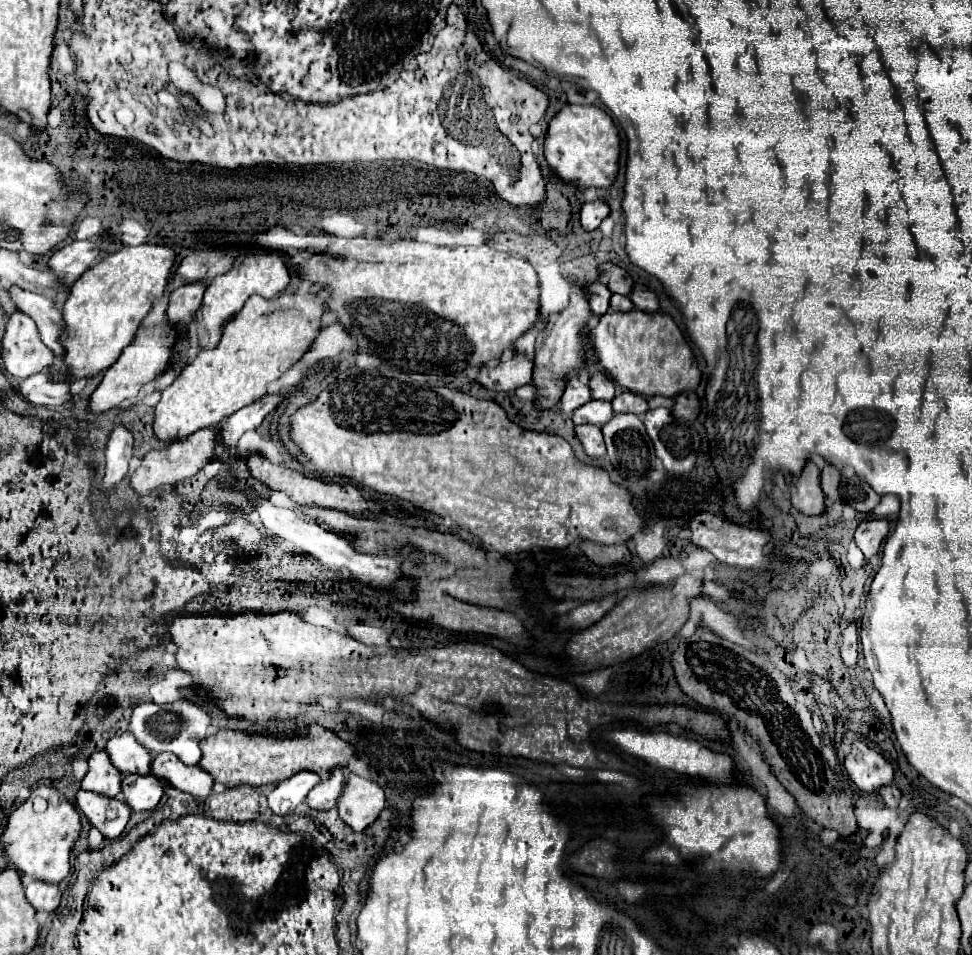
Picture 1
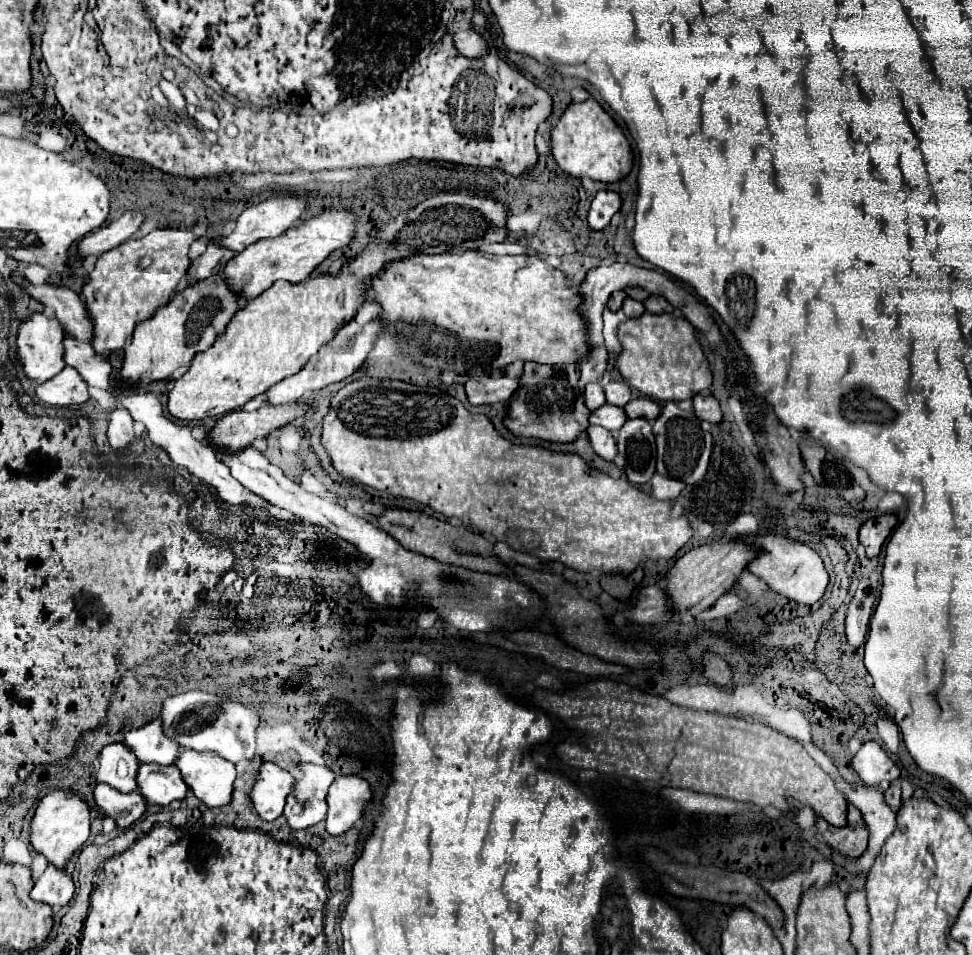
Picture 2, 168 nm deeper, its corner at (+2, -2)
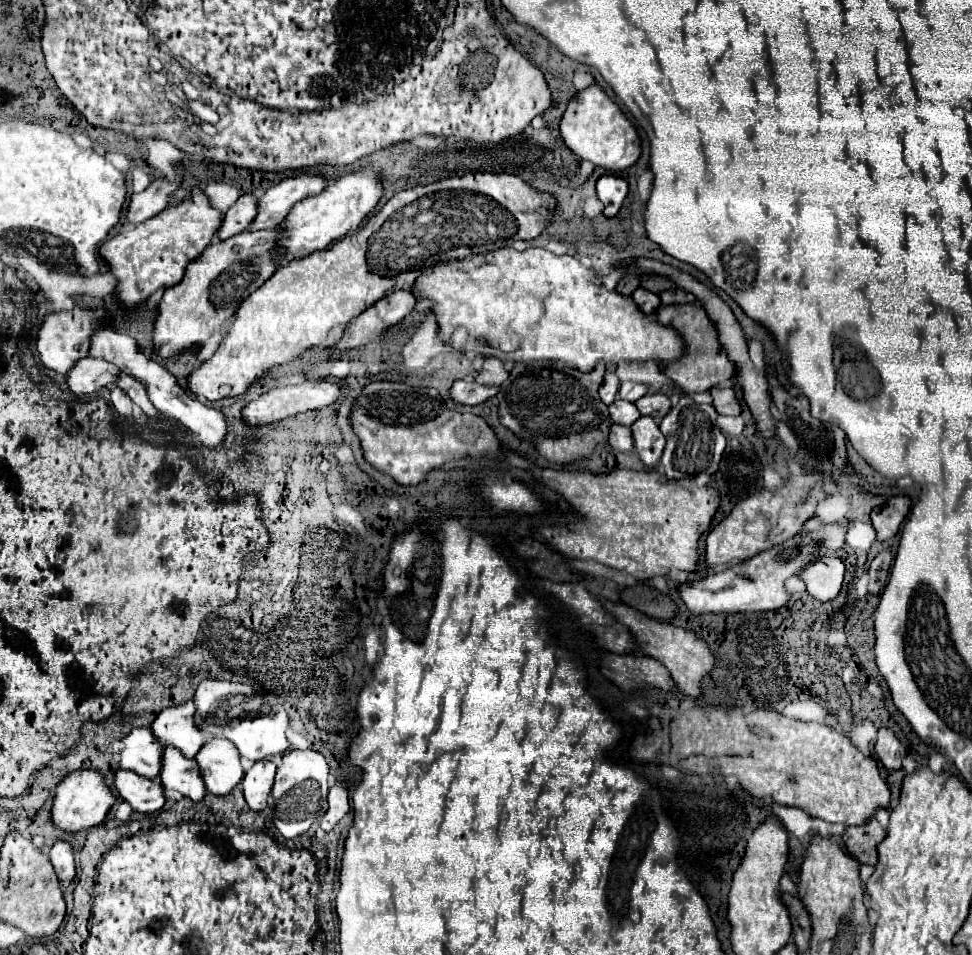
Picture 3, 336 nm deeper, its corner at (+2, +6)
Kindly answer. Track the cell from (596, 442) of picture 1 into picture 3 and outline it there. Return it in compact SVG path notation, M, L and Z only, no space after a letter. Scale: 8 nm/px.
M613 424L609 428L609 438L607 438L609 446L619 450L619 452L629 452L633 450L633 440L631 440L631 430L627 426L621 424Z

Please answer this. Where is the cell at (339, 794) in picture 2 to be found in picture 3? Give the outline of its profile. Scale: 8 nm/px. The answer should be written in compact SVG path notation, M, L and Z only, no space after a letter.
M335 782L329 790L329 810L321 820L321 828L325 832L333 830L335 824L349 812L349 788L345 782Z

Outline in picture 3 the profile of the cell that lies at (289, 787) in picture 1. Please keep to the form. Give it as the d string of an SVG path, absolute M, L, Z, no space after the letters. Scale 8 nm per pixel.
M259 760L253 764L249 772L245 772L241 786L243 786L243 794L251 810L267 808L267 798L271 796L271 788L275 782L275 770L277 766L273 762Z

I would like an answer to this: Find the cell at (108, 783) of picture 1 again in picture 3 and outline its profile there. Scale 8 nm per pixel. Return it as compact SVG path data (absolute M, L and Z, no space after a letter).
M133 728L127 736L123 736L121 742L123 742L123 750L121 750L119 766L123 770L131 770L145 778L155 778L159 774L159 756L163 756L163 748L159 748L159 744L155 744L155 738L151 736L149 728Z

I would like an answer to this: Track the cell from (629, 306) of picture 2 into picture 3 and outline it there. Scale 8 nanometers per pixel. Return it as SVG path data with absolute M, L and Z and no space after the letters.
M637 288L631 298L635 300L635 304L639 306L639 310L641 310L643 314L653 314L653 312L661 306L659 296L653 294L653 292L647 292L647 290L643 290L643 288Z

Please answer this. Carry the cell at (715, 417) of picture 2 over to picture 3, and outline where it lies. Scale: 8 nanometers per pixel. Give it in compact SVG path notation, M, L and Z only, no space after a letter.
M725 386L725 388L711 388L709 390L711 398L713 398L713 408L717 410L717 414L727 414L727 416L739 416L741 412L741 404L735 398L735 390L733 386Z

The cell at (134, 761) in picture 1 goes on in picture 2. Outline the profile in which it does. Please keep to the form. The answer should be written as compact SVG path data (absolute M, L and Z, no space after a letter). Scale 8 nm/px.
M153 720L137 730L129 730L123 740L139 758L141 764L157 762L163 766L173 764L179 758L179 744L167 738L163 732L163 720Z

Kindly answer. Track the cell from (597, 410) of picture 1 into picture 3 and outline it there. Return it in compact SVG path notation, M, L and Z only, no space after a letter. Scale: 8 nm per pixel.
M615 400L611 406L609 406L609 416L613 422L619 422L623 426L631 426L635 422L635 418L639 418L639 410L635 408L635 404L627 402L627 400Z

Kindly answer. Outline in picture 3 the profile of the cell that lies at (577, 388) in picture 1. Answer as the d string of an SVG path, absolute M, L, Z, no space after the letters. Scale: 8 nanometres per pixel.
M605 374L603 384L599 388L599 396L605 404L611 404L615 400L615 394L619 390L619 378L615 378L615 374Z

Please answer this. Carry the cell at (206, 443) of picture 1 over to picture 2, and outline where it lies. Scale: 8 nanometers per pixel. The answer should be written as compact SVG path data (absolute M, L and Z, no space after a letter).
M295 402L285 406L283 404L265 406L253 412L235 410L217 420L207 440L211 444L217 444L221 450L239 452L241 448L247 448L253 440L263 438L271 430L301 418L309 410L311 410L309 404L295 404Z

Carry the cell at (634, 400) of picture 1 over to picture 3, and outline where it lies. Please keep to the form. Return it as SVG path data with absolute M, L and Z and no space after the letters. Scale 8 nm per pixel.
M645 394L643 398L639 398L635 402L635 406L639 408L641 414L647 414L647 416L653 416L659 420L661 416L665 416L665 412L669 412L671 402L665 394Z

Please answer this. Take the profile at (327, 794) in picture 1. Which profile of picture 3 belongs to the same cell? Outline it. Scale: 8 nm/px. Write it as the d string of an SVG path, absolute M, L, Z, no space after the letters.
M289 750L283 756L283 764L277 768L273 784L275 816L273 822L285 838L295 838L309 830L327 812L327 790L329 790L329 764L323 754L311 750Z

